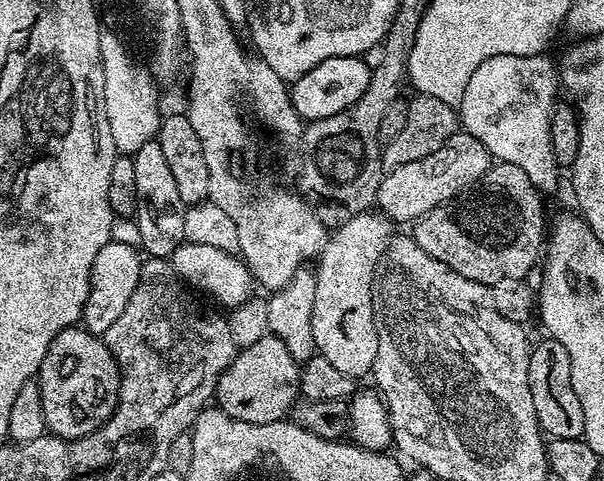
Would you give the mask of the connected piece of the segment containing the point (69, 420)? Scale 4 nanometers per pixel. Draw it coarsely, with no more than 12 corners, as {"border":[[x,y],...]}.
{"border":[[56,334],[38,367],[47,433],[110,419],[120,374],[103,337]]}

